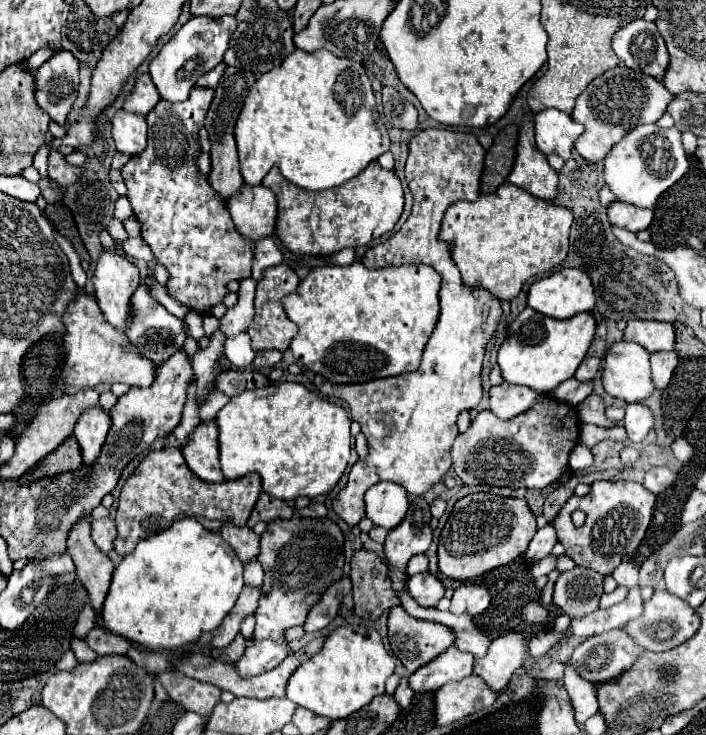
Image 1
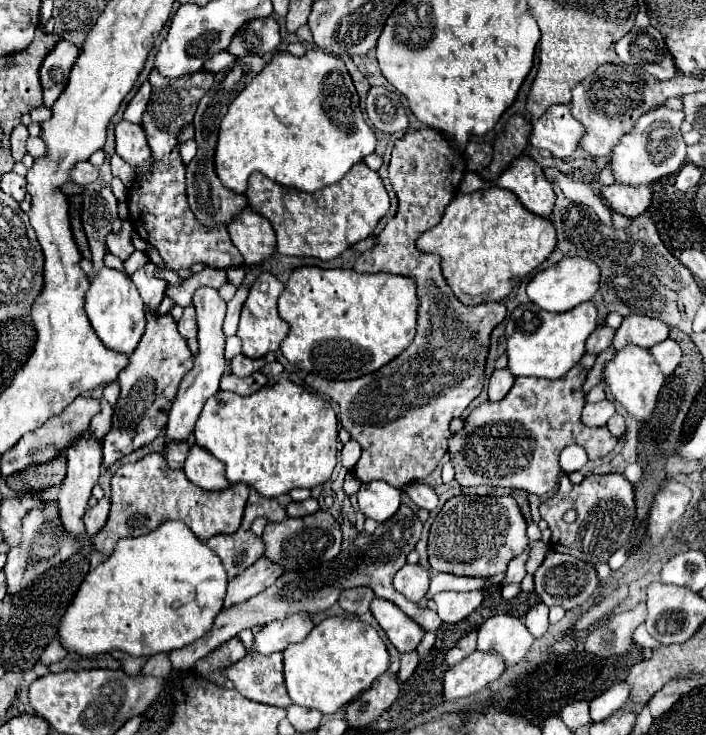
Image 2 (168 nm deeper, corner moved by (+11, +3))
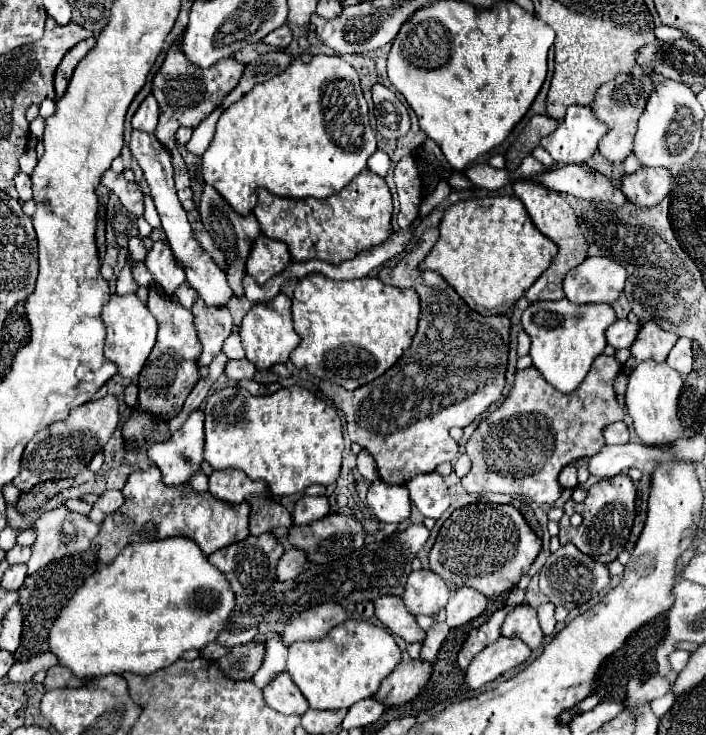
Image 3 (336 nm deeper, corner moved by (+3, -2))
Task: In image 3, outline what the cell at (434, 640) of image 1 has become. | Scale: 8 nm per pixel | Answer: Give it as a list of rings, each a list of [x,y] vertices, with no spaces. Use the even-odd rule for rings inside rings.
[[[381,597],[375,601],[375,617],[407,643],[423,643],[425,631],[415,623],[401,597]]]

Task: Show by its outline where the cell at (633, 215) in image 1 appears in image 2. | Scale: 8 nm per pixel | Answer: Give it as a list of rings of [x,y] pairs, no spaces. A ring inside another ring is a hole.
[[[615,182],[611,186],[603,186],[601,196],[607,206],[611,206],[627,218],[633,218],[637,214],[643,214],[651,204],[651,184],[627,186]]]

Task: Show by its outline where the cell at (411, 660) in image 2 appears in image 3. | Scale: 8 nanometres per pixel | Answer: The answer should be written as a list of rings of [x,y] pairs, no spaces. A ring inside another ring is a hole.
[[[435,623],[435,625],[429,627],[427,639],[425,639],[423,647],[421,647],[421,659],[423,659],[423,661],[433,661],[433,659],[435,659],[435,655],[437,655],[437,651],[439,651],[443,639],[447,637],[447,633],[449,633],[447,623]]]

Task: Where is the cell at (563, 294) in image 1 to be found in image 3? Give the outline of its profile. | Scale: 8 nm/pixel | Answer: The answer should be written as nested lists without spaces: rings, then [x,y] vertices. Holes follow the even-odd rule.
[[[587,257],[565,275],[561,289],[565,299],[577,305],[585,303],[613,303],[625,285],[625,269],[607,257]]]

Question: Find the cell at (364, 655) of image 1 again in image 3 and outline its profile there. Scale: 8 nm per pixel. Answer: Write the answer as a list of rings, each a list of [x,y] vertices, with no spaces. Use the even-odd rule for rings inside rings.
[[[347,619],[333,627],[321,641],[293,643],[289,647],[287,671],[313,709],[337,711],[371,697],[399,661],[401,649],[389,631],[367,621]]]

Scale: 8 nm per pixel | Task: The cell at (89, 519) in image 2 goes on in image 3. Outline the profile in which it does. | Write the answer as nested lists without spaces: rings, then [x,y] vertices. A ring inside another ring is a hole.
[[[105,491],[99,497],[99,501],[93,505],[93,509],[89,513],[89,519],[93,519],[93,523],[101,525],[103,519],[107,515],[111,515],[113,511],[117,511],[121,505],[123,505],[123,493],[121,491]]]

